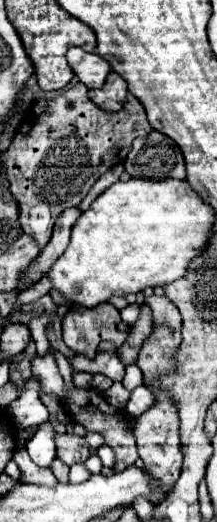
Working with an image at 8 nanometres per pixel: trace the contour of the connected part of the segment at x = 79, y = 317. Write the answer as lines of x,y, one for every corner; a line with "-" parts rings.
101,303
93,309
83,309
83,307
73,309
63,319
63,341
75,355
85,355
85,357
93,359
97,355
97,345
101,341
119,339
119,347
121,347
121,343
127,339
127,333
121,333
121,337
119,337
119,329
117,329
119,321
121,321
119,311
111,303

